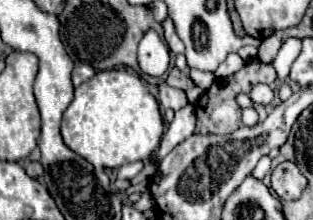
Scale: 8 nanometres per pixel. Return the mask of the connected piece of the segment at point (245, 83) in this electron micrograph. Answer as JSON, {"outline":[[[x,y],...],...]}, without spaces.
{"outline":[[[253,59],[249,65],[245,65],[241,71],[233,73],[231,77],[217,79],[209,87],[207,97],[199,99],[199,107],[203,109],[203,113],[197,113],[197,129],[195,129],[195,133],[199,133],[199,135],[211,135],[211,133],[225,135],[225,133],[233,133],[239,127],[239,123],[241,123],[241,107],[237,105],[235,95],[237,93],[249,93],[253,83],[273,83],[275,79],[277,79],[275,67],[271,63],[263,63],[259,59]]]}

